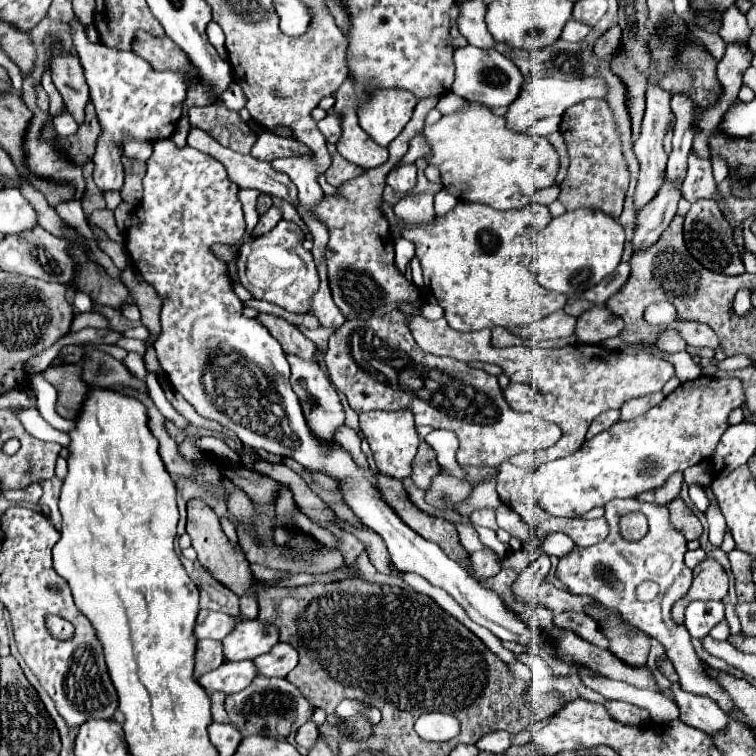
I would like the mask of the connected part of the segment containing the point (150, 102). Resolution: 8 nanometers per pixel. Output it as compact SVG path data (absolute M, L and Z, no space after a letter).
M75 15L69 21L71 27L71 35L73 35L73 43L75 43L75 51L79 55L79 61L85 69L85 79L91 91L91 101L95 105L97 111L97 119L101 125L101 135L97 141L97 161L95 163L95 183L101 191L109 191L109 189L121 189L123 187L123 163L121 163L121 155L123 155L123 145L125 139L137 139L137 141L159 141L159 139L169 139L175 133L177 121L181 117L181 103L187 95L189 89L189 75L185 71L157 71L153 69L143 57L139 57L133 51L119 51L119 49L111 49L107 45L101 43L91 43L87 39L85 33L85 25L79 21L79 17Z

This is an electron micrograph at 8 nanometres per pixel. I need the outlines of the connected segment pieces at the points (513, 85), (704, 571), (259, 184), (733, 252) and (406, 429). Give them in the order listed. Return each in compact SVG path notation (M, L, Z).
M473 45L461 47L455 51L453 55L455 61L455 81L451 85L451 91L463 99L471 99L471 101L479 101L487 107L509 107L521 91L523 85L523 75L519 71L519 67L507 59L505 55L501 55L495 49L479 49Z
M709 557L707 561L699 563L693 569L693 585L687 597L681 597L681 601L675 603L675 609L671 609L673 621L677 625L683 625L685 623L683 613L691 601L723 601L723 597L727 595L727 589L729 589L729 583L727 583L725 569L721 567L721 563Z
M195 127L189 131L187 145L195 147L195 149L199 149L199 151L203 151L203 153L211 155L211 157L215 157L217 161L221 161L221 163L225 165L225 169L227 169L227 173L229 173L231 181L235 181L239 187L259 189L261 193L267 193L267 195L271 195L271 197L285 199L285 201L287 201L287 203L291 203L295 209L299 207L299 197L297 197L295 183L293 183L287 175L283 175L283 173L275 173L275 171L271 169L271 165L269 165L269 163L257 161L257 159L255 159L255 157L251 157L251 155L239 155L239 153L235 153L235 151L231 151L231 149L227 149L227 147L219 145L217 141L213 141L213 137L211 137L211 135L207 135L207 133L203 133L201 129L195 129Z
M699 199L691 205L689 213L685 215L685 243L691 255L709 271L721 275L743 275L745 267L739 257L737 245L733 241L733 231L725 221L719 205L713 199Z
M411 409L367 411L367 413L359 415L359 425L361 425L365 439L369 441L369 447L373 451L379 473L391 475L391 477L397 477L397 479L409 477L411 475L411 461L413 461L417 447L419 447L419 433L415 429Z

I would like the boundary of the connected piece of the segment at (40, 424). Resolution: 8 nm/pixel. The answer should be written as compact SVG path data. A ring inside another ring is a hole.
M19 409L15 415L19 417L19 421L23 423L23 427L25 427L25 431L27 431L29 435L33 435L33 437L37 437L37 439L41 439L41 441L53 441L53 443L59 443L59 445L67 447L67 433L61 433L61 431L53 429L53 427L39 415L37 409L29 409L29 411Z

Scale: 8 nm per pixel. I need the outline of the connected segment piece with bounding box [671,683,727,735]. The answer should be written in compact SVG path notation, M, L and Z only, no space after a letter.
M671 683L671 693L675 695L675 703L681 711L679 717L681 721L687 721L687 725L703 729L709 735L725 729L727 715L719 709L715 701L711 701L711 697L687 693L679 683Z

